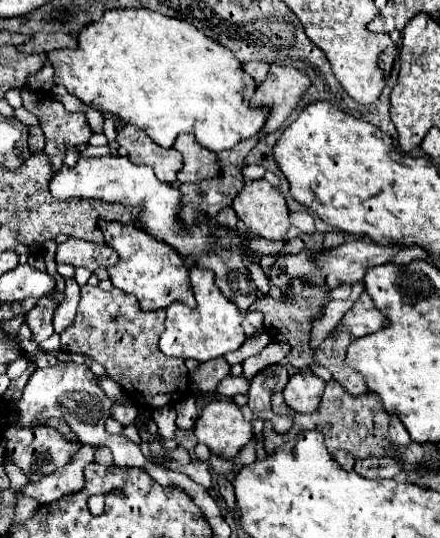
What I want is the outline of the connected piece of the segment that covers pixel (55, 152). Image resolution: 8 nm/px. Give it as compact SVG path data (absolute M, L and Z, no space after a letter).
M24 86L24 88L20 90L20 96L22 96L22 102L24 102L22 106L24 106L28 112L32 112L32 114L38 116L40 128L42 128L42 132L44 132L44 136L46 136L46 148L44 148L44 152L50 156L52 170L58 172L58 170L62 168L62 160L64 160L64 154L66 154L66 144L72 144L72 146L88 144L88 140L90 140L90 136L92 136L92 130L88 128L86 116L84 116L84 112L68 112L68 110L60 104L60 100L52 98L50 94L46 94L46 98L44 98L44 96L40 96L38 92L32 92L28 86Z

